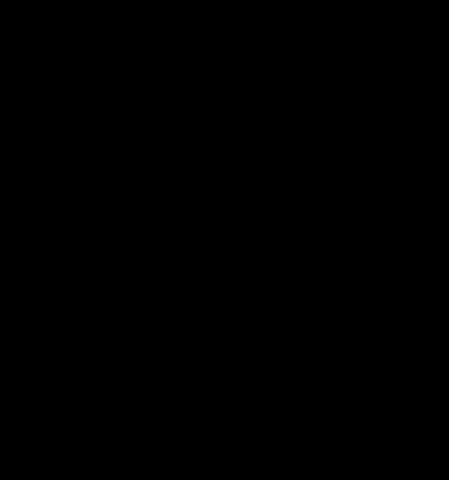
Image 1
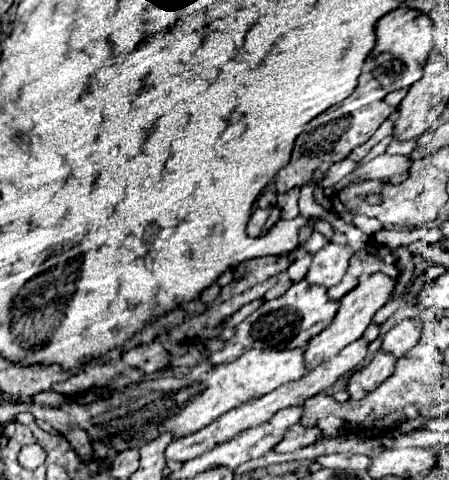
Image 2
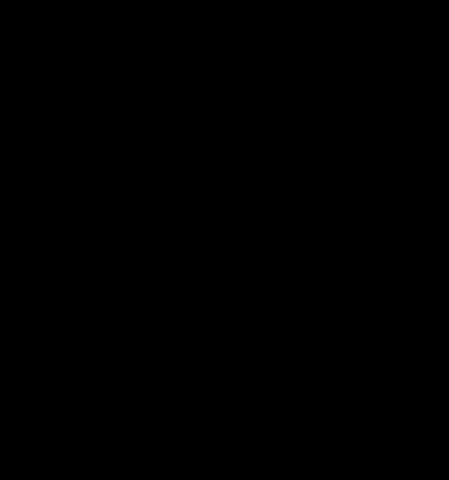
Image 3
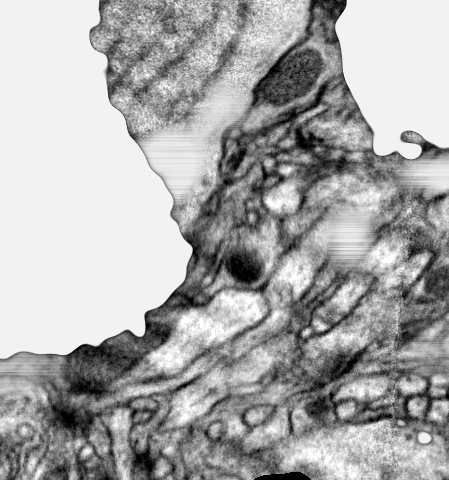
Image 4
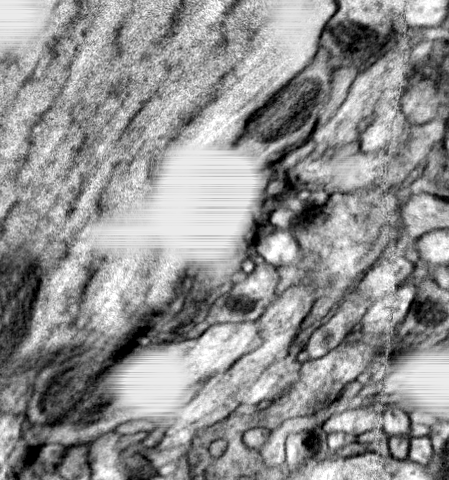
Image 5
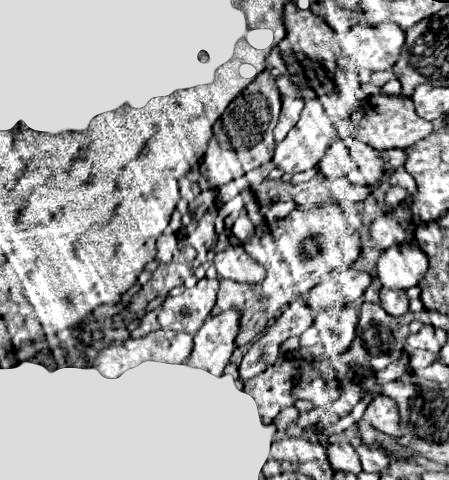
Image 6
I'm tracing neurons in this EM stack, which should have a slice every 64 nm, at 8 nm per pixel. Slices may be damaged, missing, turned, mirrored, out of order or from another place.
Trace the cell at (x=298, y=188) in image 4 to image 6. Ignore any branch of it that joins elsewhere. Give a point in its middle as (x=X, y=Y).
(x=233, y=264)

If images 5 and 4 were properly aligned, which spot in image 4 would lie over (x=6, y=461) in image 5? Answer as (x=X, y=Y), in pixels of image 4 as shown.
(x=39, y=424)

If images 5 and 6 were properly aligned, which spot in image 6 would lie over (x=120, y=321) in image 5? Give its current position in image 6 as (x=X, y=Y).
(x=63, y=308)

